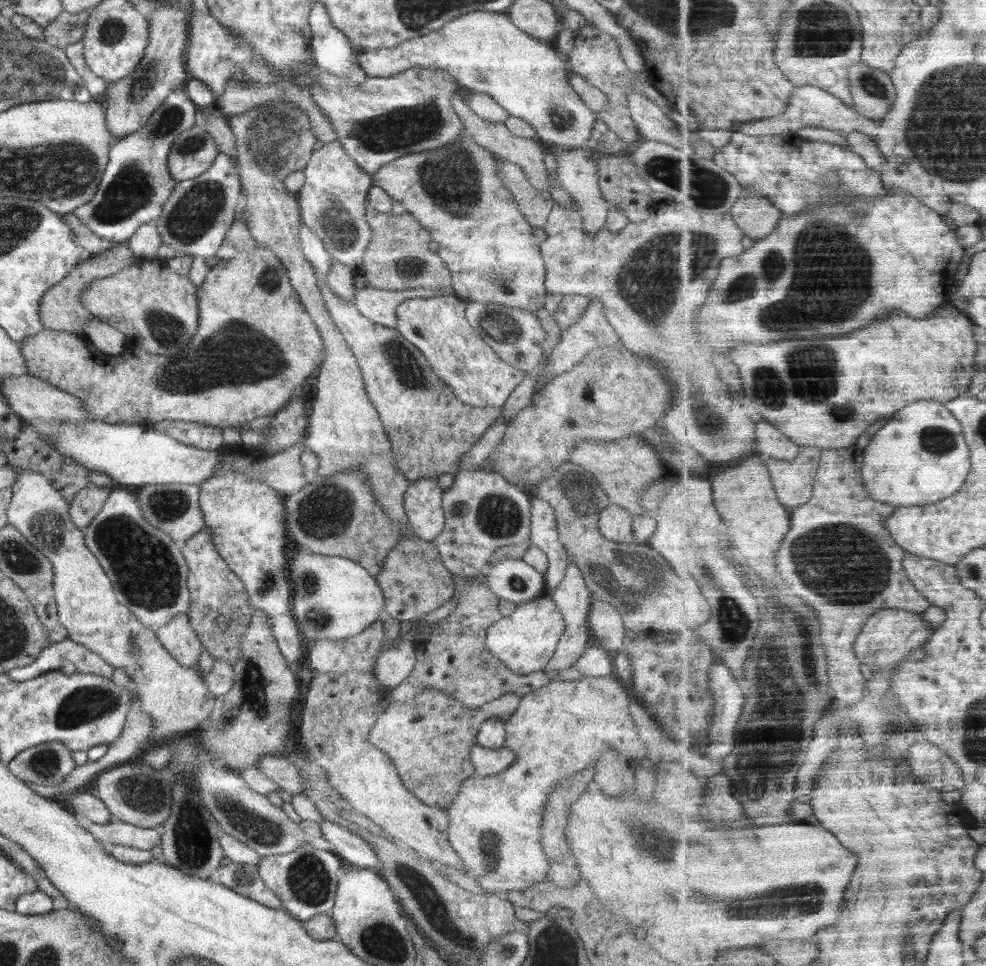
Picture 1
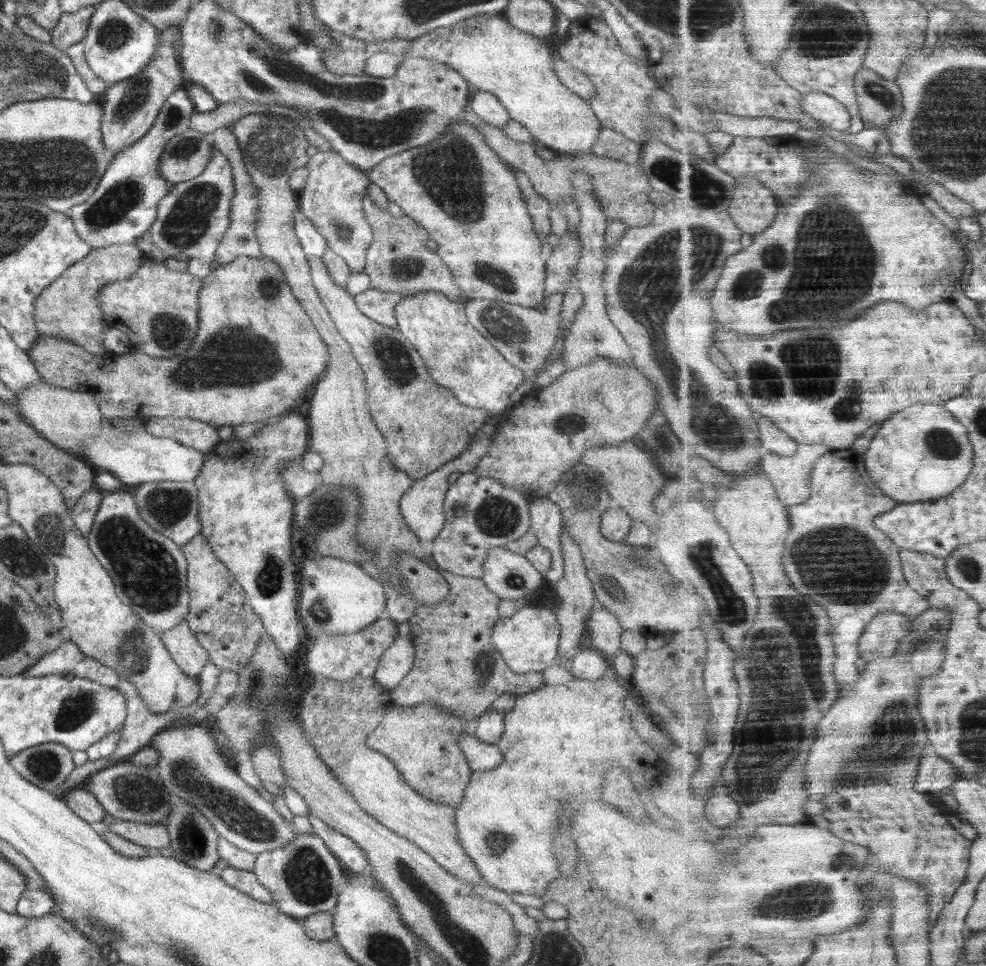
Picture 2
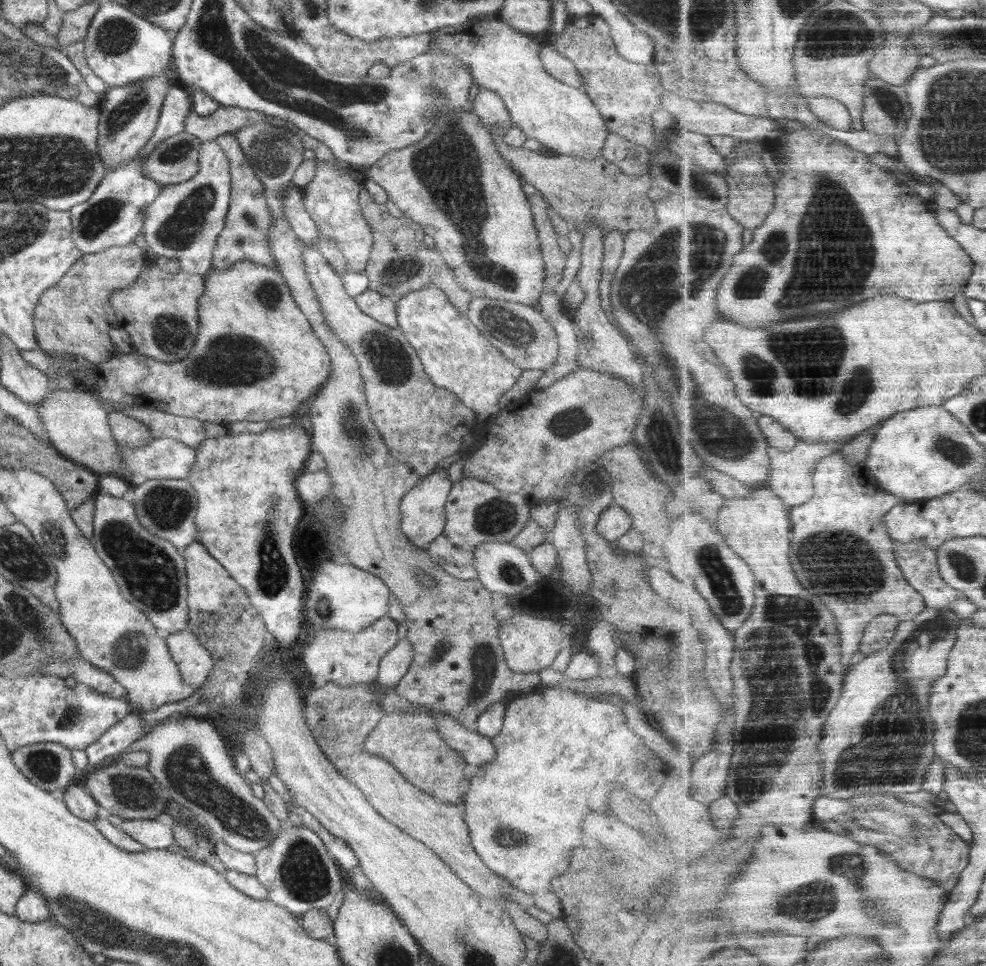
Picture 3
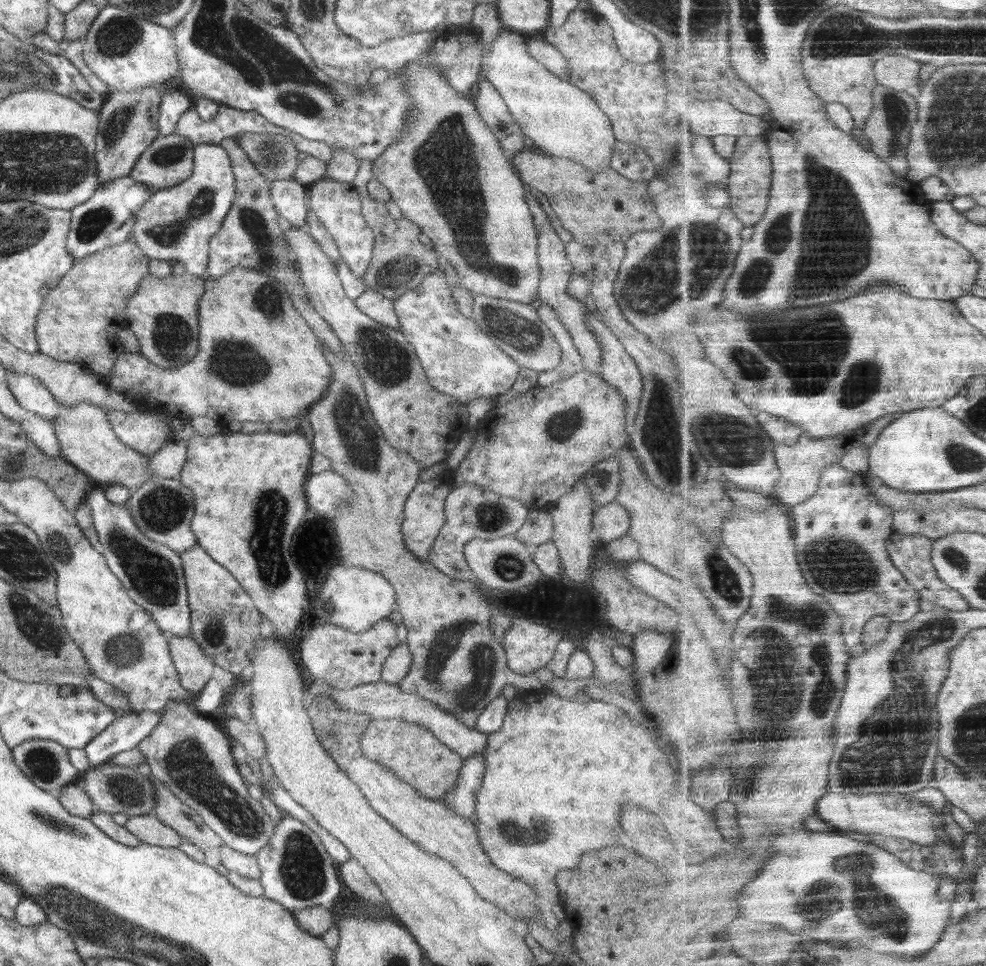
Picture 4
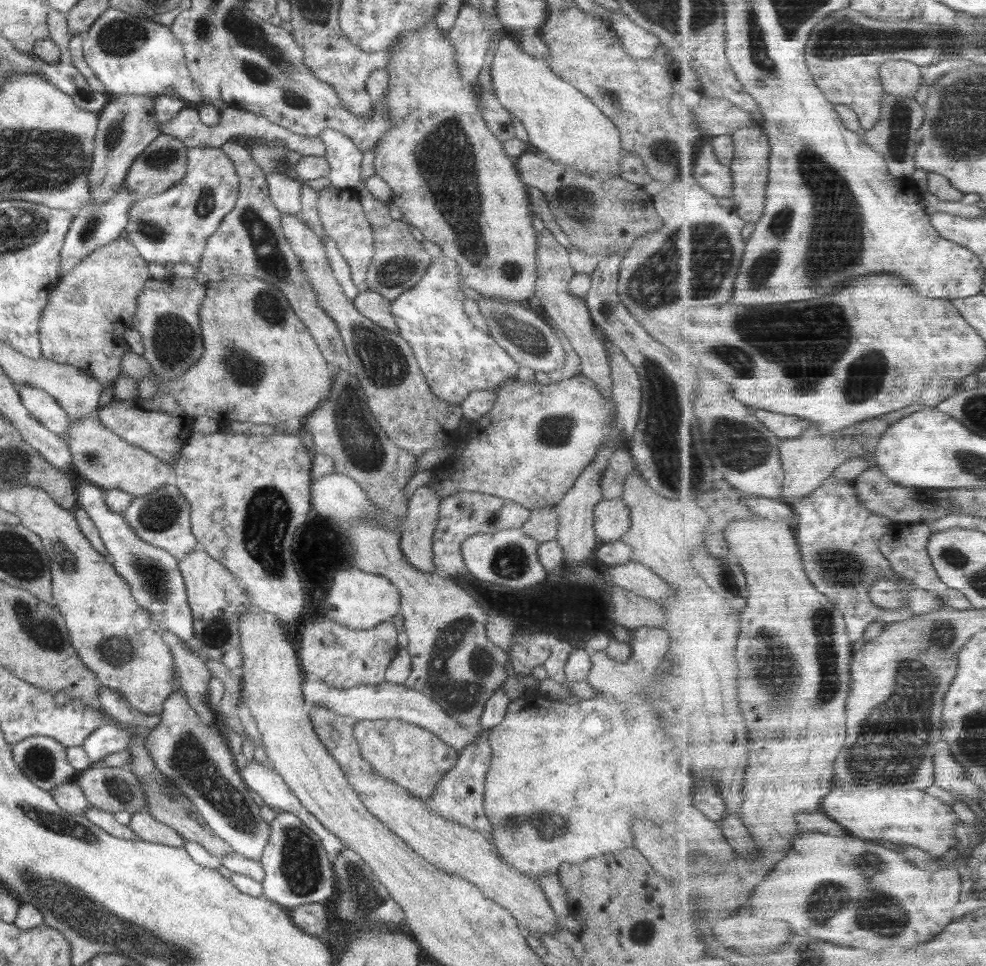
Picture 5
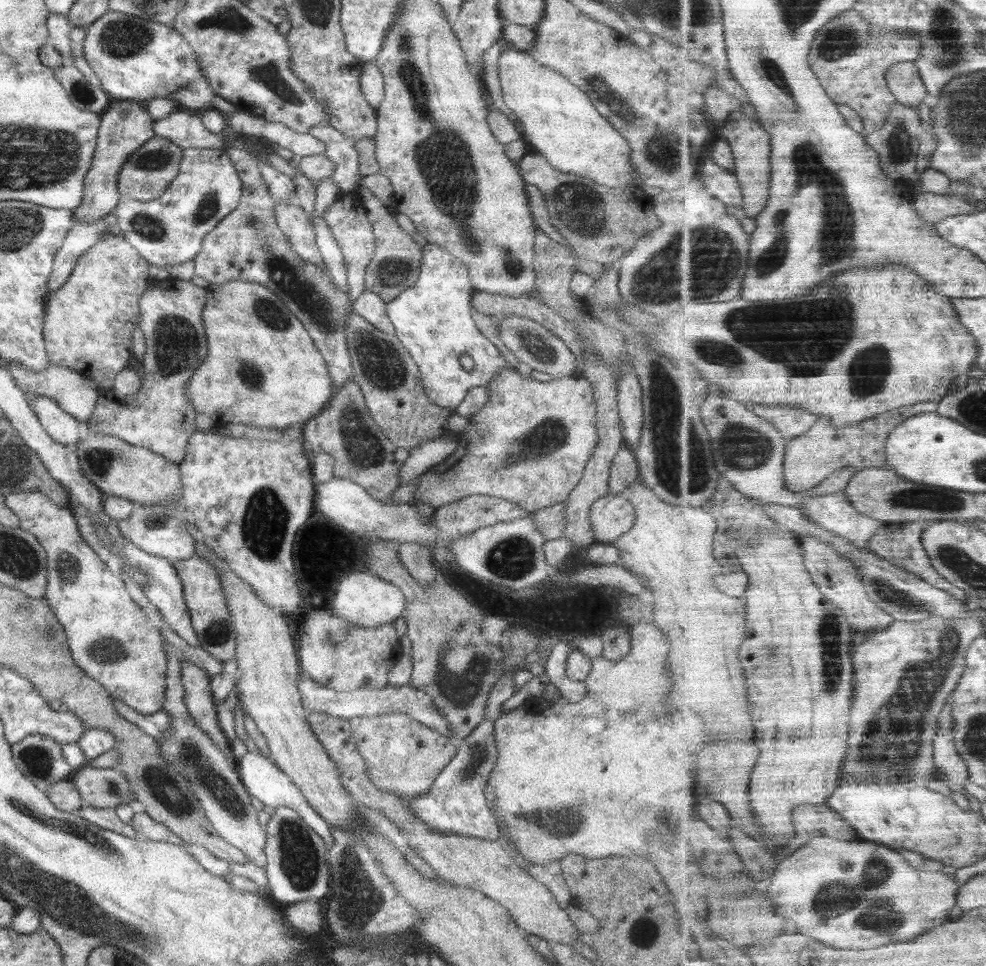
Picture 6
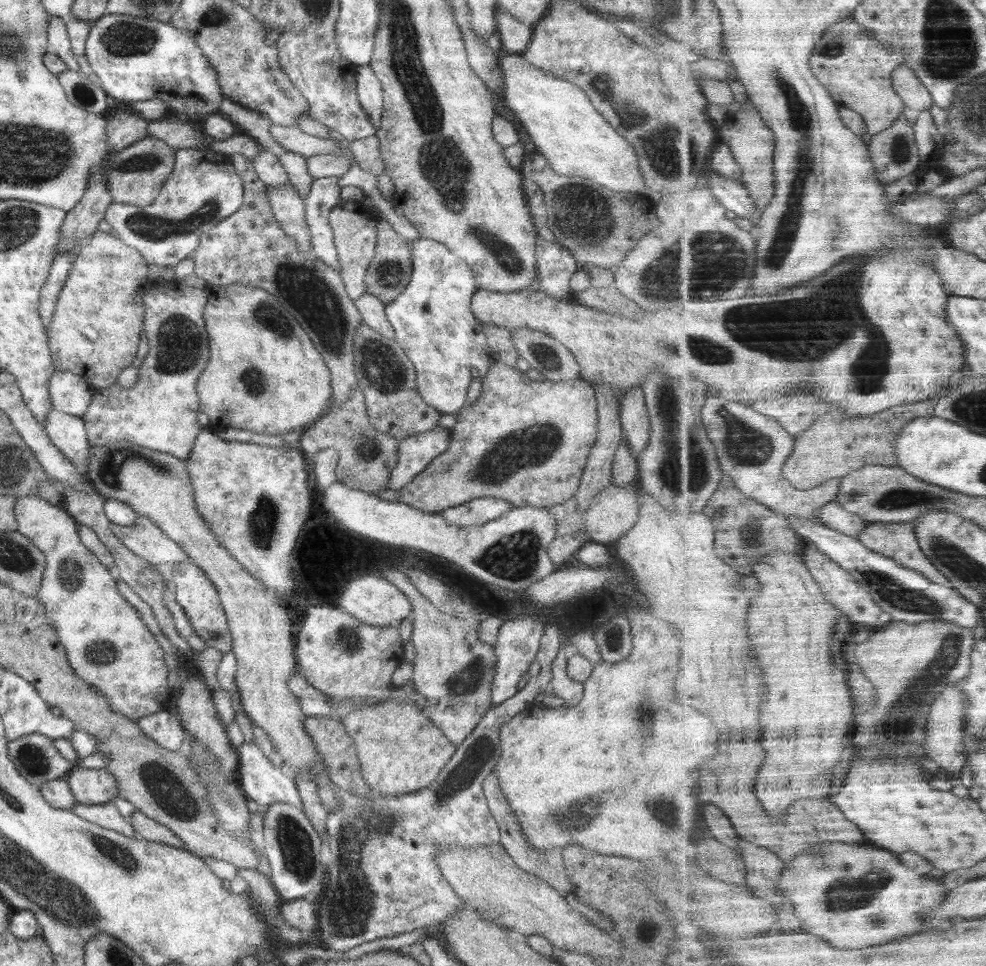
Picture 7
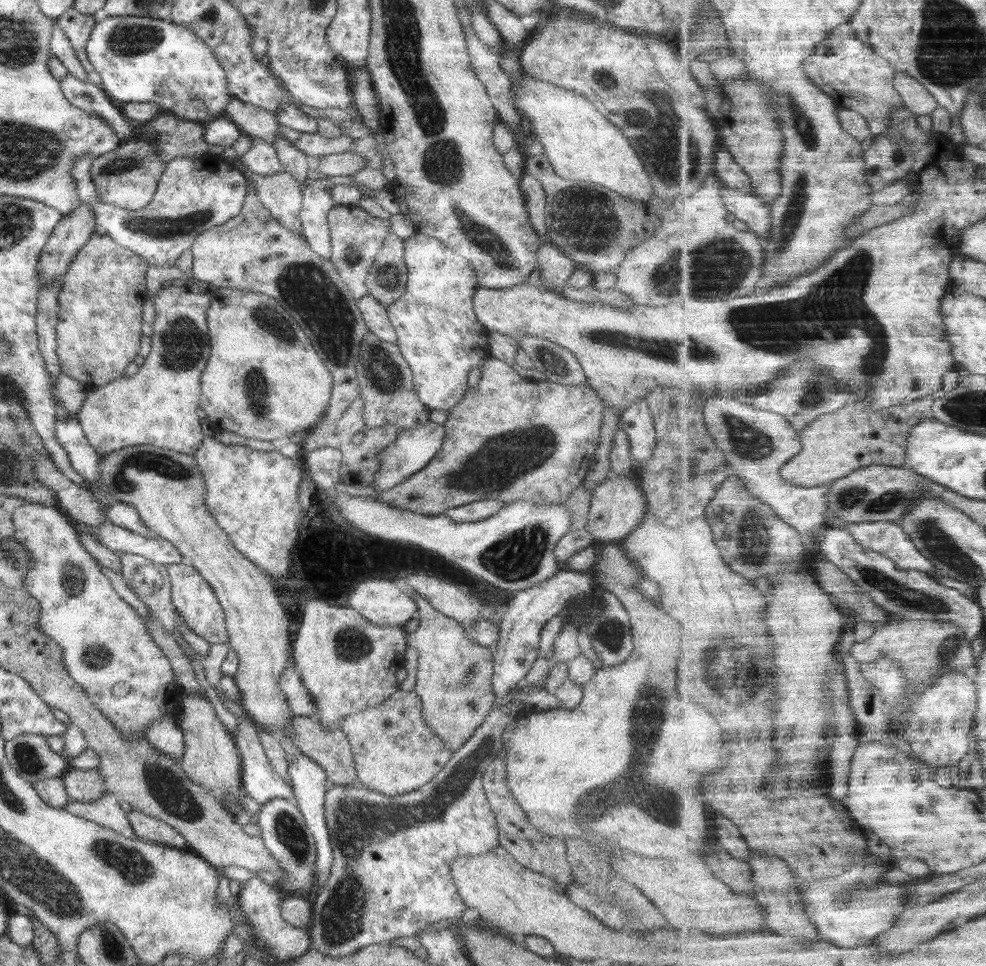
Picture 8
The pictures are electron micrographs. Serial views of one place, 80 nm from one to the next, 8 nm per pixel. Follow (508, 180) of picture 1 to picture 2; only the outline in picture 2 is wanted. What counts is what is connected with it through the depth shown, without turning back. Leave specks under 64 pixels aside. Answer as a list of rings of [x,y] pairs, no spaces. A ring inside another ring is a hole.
[[[511,167],[516,175],[518,186],[521,188],[525,205],[533,222],[533,229],[541,242],[541,248],[544,255],[552,254],[553,243],[551,240],[551,220],[549,219],[549,210],[553,207],[541,194],[538,194],[529,178],[519,168]]]

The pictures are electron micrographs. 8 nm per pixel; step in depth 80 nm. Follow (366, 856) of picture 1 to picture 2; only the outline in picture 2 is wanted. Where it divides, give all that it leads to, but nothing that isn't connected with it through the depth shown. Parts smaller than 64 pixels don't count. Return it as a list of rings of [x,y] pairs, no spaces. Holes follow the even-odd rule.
[[[308,815],[308,822],[312,824],[314,835],[322,838],[328,851],[338,859],[344,868],[348,868],[350,872],[371,876],[371,867],[364,855],[362,848],[356,845],[352,839],[344,836],[344,834],[336,833],[334,829],[330,829],[328,824],[322,822],[314,815]]]

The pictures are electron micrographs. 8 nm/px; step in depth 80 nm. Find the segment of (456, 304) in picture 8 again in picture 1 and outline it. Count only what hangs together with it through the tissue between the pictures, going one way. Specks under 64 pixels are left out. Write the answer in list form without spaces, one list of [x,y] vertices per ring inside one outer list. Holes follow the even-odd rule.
[[[456,294],[403,300],[397,306],[396,329],[424,355],[434,374],[453,390],[460,402],[474,408],[497,407],[501,410],[508,401],[509,394],[524,380],[525,373],[502,361],[470,326],[465,317],[467,303]]]

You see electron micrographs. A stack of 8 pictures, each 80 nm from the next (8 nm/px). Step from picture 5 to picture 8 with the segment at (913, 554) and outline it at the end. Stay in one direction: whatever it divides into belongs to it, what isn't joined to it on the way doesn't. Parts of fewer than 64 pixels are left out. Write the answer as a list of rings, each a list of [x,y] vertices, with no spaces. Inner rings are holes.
[[[897,521],[854,523],[847,529],[860,544],[893,558],[902,569],[918,569],[928,574],[935,570],[940,574]]]

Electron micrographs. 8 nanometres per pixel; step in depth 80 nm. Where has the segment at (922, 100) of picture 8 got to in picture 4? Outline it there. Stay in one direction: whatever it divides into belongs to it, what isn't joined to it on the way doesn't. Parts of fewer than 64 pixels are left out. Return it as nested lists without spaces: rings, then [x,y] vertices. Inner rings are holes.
[[[898,54],[888,55],[877,62],[879,84],[896,90],[908,90],[910,86],[919,86],[922,62]]]

